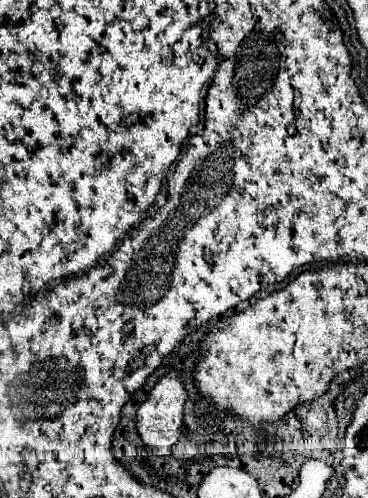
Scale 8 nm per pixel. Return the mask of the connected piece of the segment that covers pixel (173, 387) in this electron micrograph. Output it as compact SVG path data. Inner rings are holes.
M172 371L162 381L158 381L158 385L150 391L148 399L140 405L136 413L136 431L144 441L144 445L148 445L156 455L170 455L174 443L180 439L184 401L186 401L186 389L180 381L178 371Z

